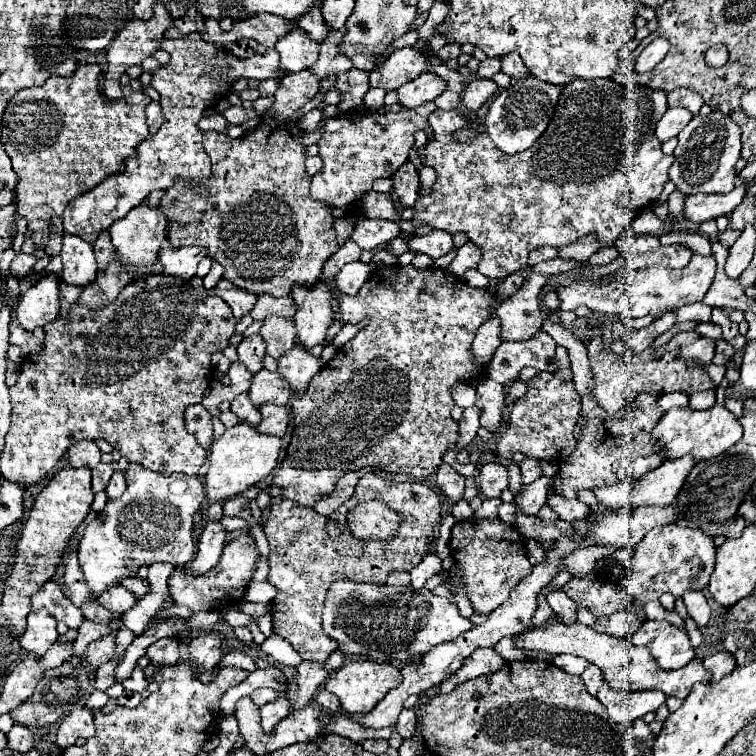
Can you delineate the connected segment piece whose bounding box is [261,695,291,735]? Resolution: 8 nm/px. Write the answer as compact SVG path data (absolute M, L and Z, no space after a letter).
M281 695L277 701L273 703L267 703L261 707L261 727L265 731L265 735L271 735L275 725L285 717L289 715L289 699L285 695Z

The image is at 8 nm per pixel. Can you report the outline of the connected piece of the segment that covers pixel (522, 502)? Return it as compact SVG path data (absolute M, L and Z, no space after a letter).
M541 477L531 485L525 485L521 493L517 495L515 503L525 515L535 515L545 503L547 503L547 487L549 487L549 477Z

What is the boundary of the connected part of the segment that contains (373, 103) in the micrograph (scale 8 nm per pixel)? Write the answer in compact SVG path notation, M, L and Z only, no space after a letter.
M369 89L367 95L365 95L365 99L363 99L363 103L365 103L365 107L379 109L379 107L385 105L383 99L385 99L385 91L383 89Z

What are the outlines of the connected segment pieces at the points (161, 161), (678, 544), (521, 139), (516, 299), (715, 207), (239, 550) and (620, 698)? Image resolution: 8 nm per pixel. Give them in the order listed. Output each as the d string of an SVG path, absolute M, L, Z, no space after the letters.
M189 33L183 39L161 39L161 49L165 49L167 53L171 53L171 61L167 65L163 65L161 69L153 71L151 77L151 87L161 95L161 107L163 107L163 125L161 129L141 141L141 145L137 145L137 157L127 157L125 159L125 171L119 175L113 175L109 179L105 179L103 183L99 183L95 189L91 189L89 193L77 197L75 201L71 201L63 213L63 229L65 233L77 235L89 243L93 243L99 235L99 231L109 229L117 219L125 217L133 207L137 207L151 191L155 189L163 189L167 191L169 185L177 183L177 181L185 181L187 185L201 185L201 181L207 181L209 173L211 173L211 161L209 155L205 153L203 145L201 145L201 129L197 129L197 121L203 117L203 113L213 107L213 103L217 105L223 99L223 93L229 93L231 85L243 77L243 79L277 79L283 75L281 67L279 67L279 53L275 49L267 49L267 53L263 55L253 55L247 59L239 59L235 57L231 51L221 49L213 43L207 43L203 39L201 33Z
M675 523L655 527L637 543L631 569L627 561L621 563L621 567L623 575L613 579L611 585L625 591L633 599L629 609L637 613L637 617L645 617L643 605L659 599L663 593L681 597L685 591L703 591L707 587L709 575L715 567L713 537L701 533L695 527L681 527Z
M533 75L517 81L515 85L509 85L507 89L501 91L499 97L493 99L485 119L485 133L495 143L495 147L505 155L513 155L529 149L545 131L553 115L553 107L559 99L559 93L561 87L545 83Z
M531 273L513 297L499 299L495 313L501 319L501 339L521 341L541 329L543 311L539 309L539 293L543 283L547 283L547 275Z
M735 179L735 189L727 195L705 195L697 193L691 197L685 197L683 215L689 221L709 221L717 219L719 215L729 215L733 209L743 201L745 197L745 185L741 179Z
M245 531L243 535L239 535L237 539L229 541L223 547L223 555L219 559L219 563L215 565L213 571L205 573L205 575L189 575L185 573L185 569L175 569L169 577L169 593L175 605L185 605L191 611L225 611L225 609L233 609L247 591L247 585L253 577L255 565L259 559L259 551L255 547L255 539Z
M601 685L597 691L597 699L607 707L609 719L629 725L631 721L643 717L649 711L661 707L667 699L665 693L651 693L651 691L617 691L609 689L609 685Z

